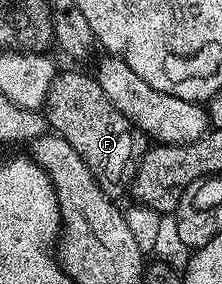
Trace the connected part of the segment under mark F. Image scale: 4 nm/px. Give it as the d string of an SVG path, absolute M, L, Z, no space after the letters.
M71 68L56 75L47 94L45 103L45 117L47 125L52 131L59 133L62 138L83 157L85 164L89 164L89 172L101 184L105 196L119 200L123 193L128 193L134 183L135 173L139 162L149 149L147 135L140 132L129 119L101 92L98 77L82 74L82 69Z

